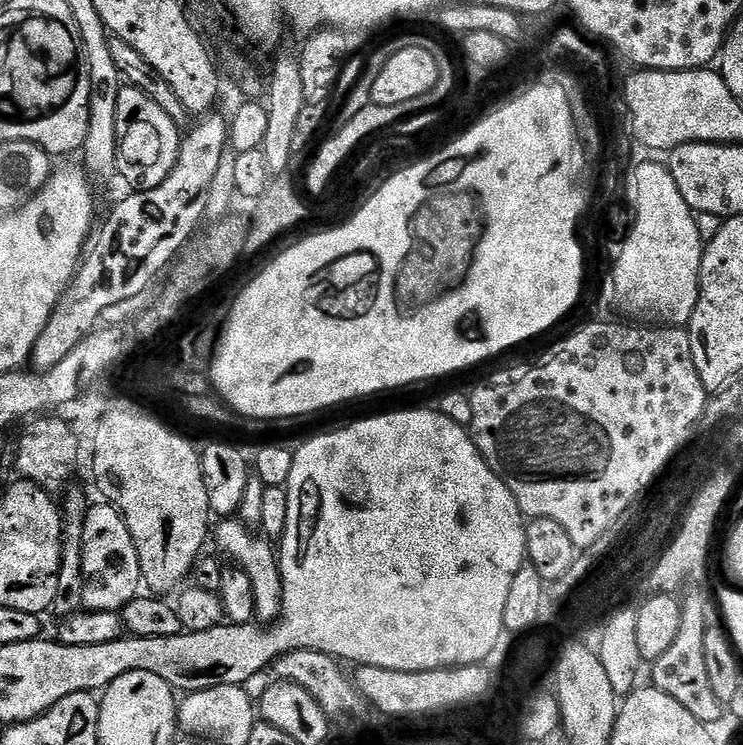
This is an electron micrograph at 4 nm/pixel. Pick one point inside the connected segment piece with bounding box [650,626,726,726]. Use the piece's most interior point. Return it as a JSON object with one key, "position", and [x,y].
{"position":[680,672]}

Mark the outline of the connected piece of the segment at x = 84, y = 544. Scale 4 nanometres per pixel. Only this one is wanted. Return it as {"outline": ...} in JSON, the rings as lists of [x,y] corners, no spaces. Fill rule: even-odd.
{"outline":[[[93,503],[85,514],[79,529],[79,566],[81,568],[81,602],[90,612],[119,613],[138,596],[136,587],[141,587],[140,563],[130,530],[115,504]]]}

